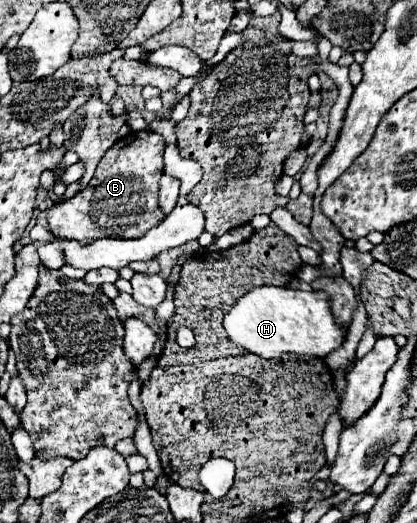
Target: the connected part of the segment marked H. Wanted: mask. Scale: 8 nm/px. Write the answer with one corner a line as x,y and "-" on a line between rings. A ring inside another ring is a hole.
274,285
256,287
240,297
224,317
224,329
234,345
240,345
264,359
280,359
282,353
326,357
346,339
344,327
336,323
330,299
324,291
306,293

